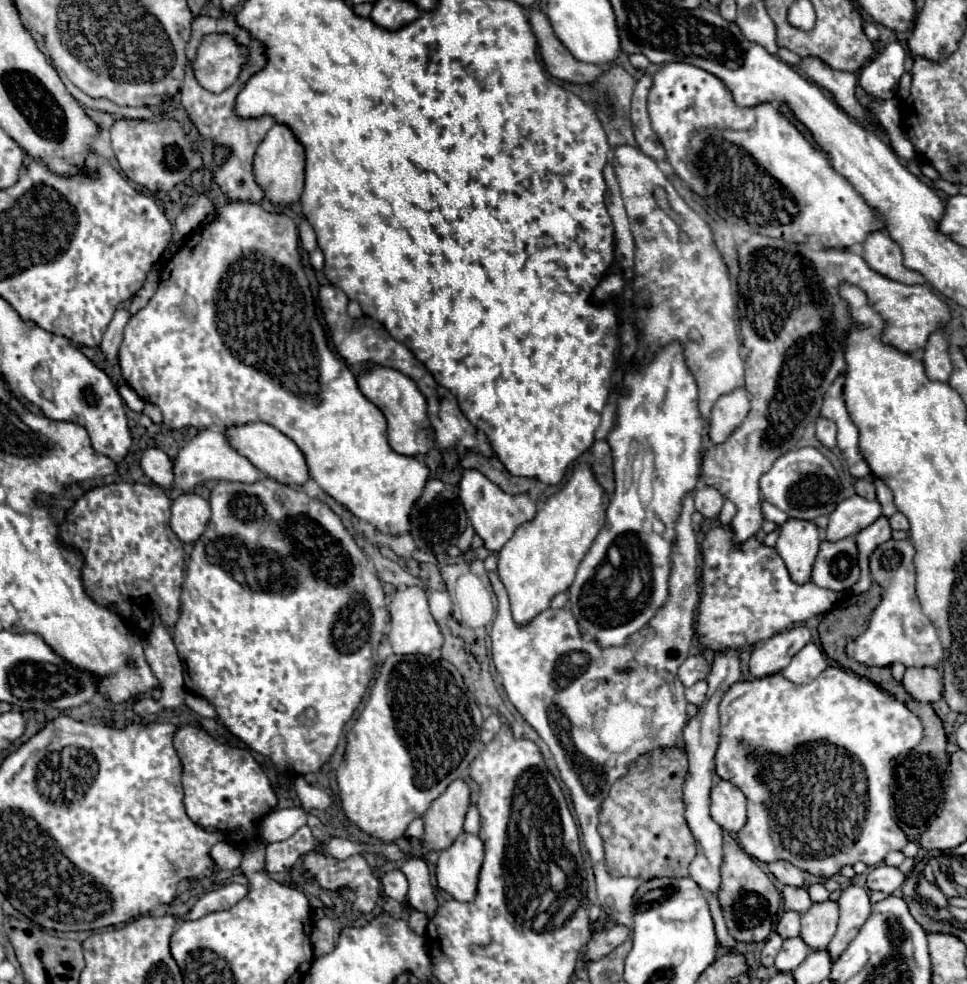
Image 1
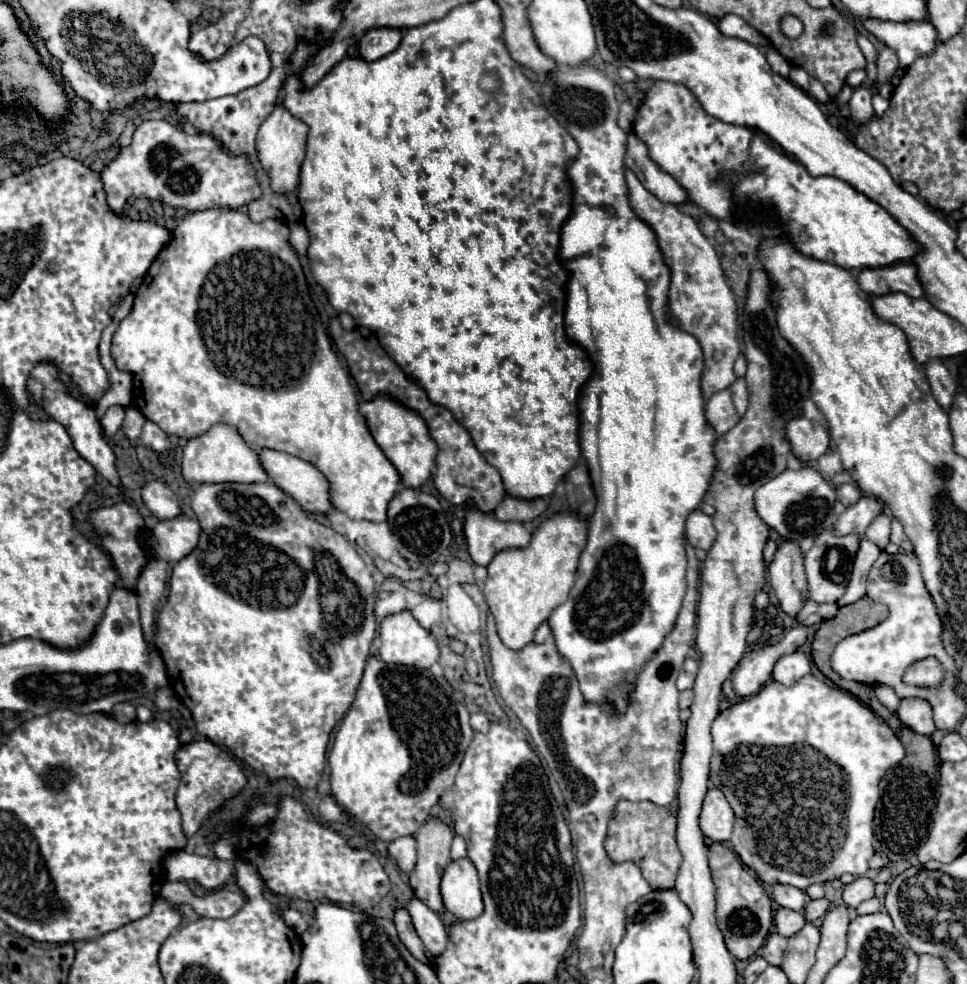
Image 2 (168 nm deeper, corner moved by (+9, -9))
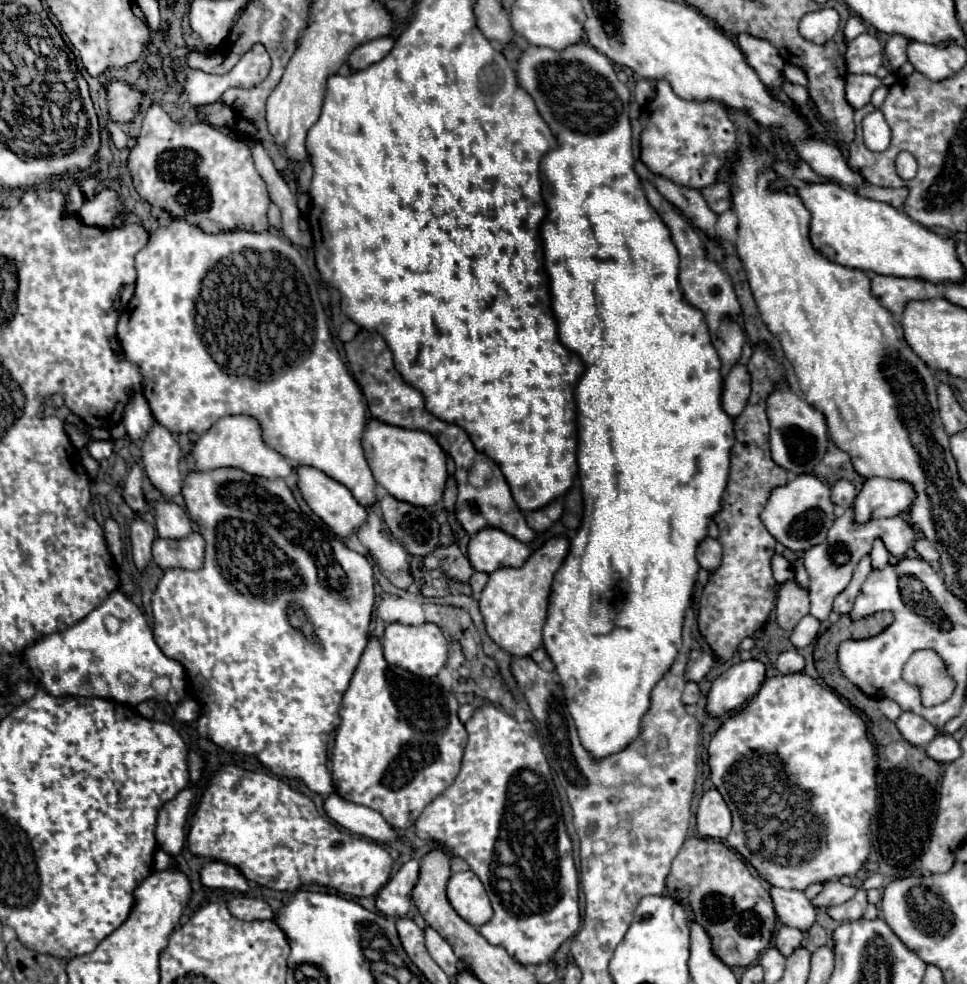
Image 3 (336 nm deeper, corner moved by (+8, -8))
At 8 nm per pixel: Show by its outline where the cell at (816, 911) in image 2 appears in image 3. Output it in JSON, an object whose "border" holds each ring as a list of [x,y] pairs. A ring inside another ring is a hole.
{"border":[[[858,890],[856,896],[850,900],[850,902],[844,902],[840,906],[828,906],[828,914],[834,918],[834,920],[858,920],[862,914],[864,914],[864,908],[866,908],[868,900],[866,900],[866,892],[864,890]]]}

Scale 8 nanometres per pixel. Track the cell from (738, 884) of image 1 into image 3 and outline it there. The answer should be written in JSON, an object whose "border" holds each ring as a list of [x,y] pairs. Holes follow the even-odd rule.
{"border":[[[688,838],[672,862],[666,890],[680,904],[694,910],[696,920],[712,934],[716,956],[730,968],[750,966],[770,946],[776,928],[772,898],[760,880],[752,876],[740,854],[726,844],[708,838]]]}

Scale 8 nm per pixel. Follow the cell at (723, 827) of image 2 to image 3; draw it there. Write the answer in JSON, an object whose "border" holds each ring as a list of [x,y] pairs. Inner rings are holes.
{"border":[[[716,788],[704,792],[698,806],[698,832],[704,838],[724,840],[730,834],[732,816],[730,810]]]}

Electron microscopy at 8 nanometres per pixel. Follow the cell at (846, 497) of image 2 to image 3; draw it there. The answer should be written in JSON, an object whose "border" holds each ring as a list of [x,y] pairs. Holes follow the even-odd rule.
{"border":[[[838,480],[834,486],[832,486],[832,502],[834,504],[840,504],[844,508],[850,508],[852,502],[856,498],[856,490],[852,486],[852,482],[848,480]]]}

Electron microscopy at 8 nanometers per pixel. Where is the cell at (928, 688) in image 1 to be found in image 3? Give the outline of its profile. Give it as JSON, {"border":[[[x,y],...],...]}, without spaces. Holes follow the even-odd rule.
{"border":[[[902,712],[902,716],[896,720],[896,726],[904,740],[914,746],[926,746],[938,734],[938,730],[930,722],[912,712]]]}

